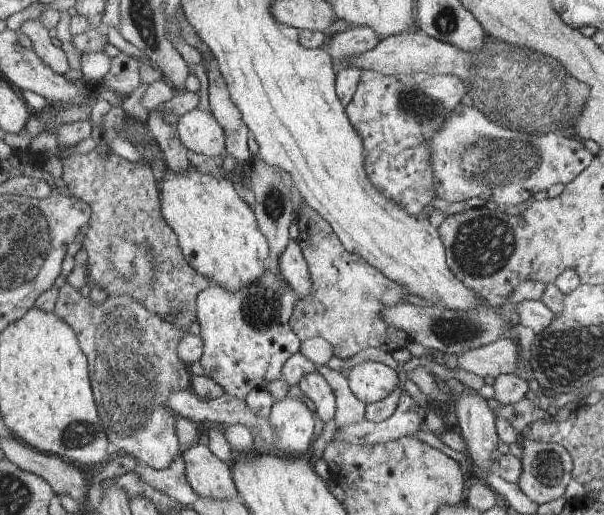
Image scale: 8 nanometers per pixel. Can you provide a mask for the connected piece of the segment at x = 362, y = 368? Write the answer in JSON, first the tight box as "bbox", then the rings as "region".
{"bbox":[348,361,401,404],"region":[[[367,361],[354,366],[348,380],[356,397],[367,404],[382,402],[396,388],[401,379],[398,371],[386,363]]]}

